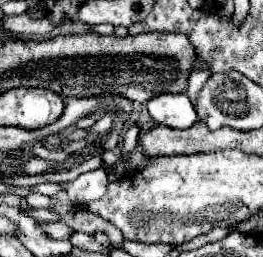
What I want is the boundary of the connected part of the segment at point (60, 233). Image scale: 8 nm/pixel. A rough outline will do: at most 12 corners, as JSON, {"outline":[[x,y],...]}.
{"outline":[[48,222],[42,230],[56,240],[72,236],[72,230],[62,222]]}

